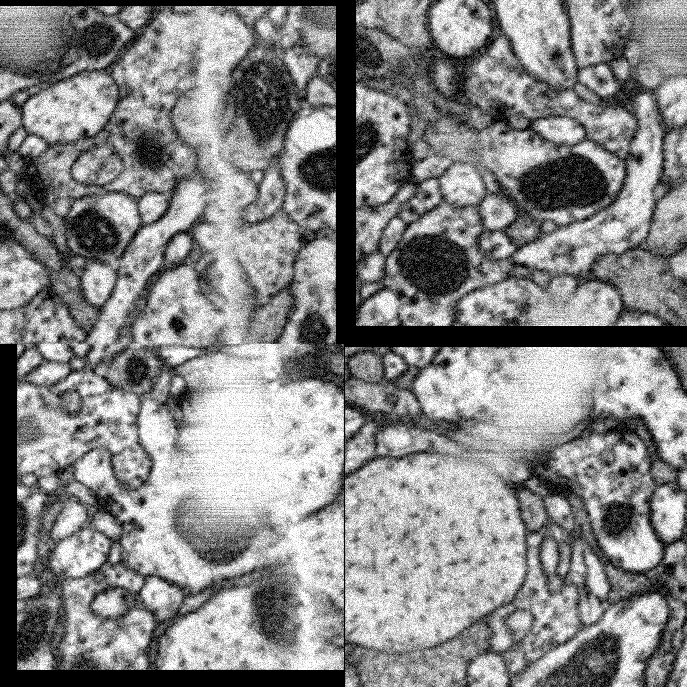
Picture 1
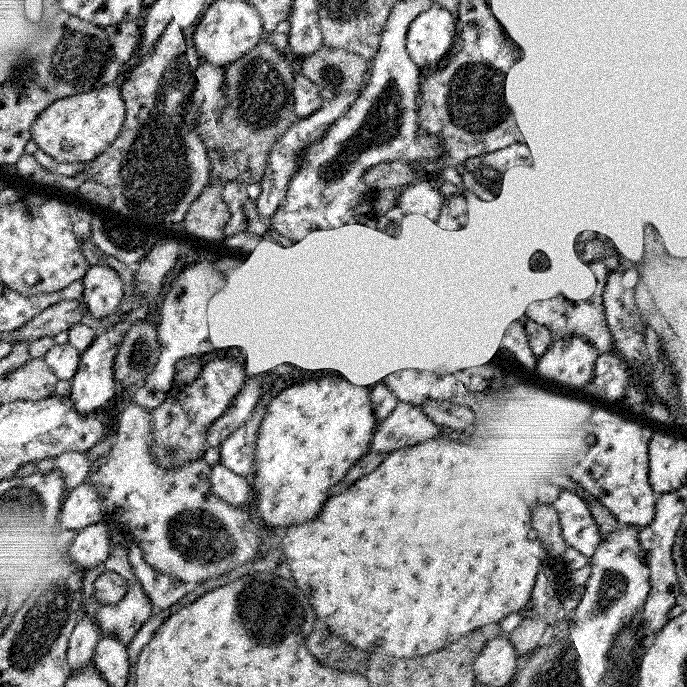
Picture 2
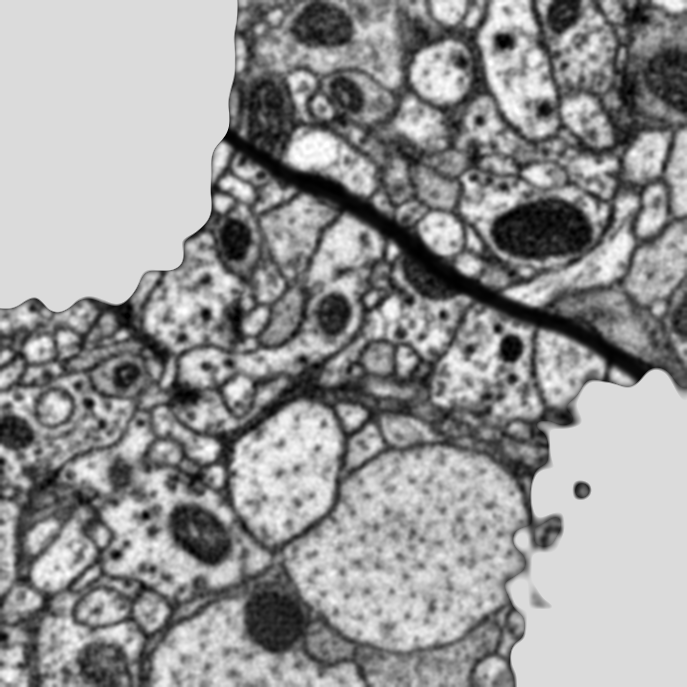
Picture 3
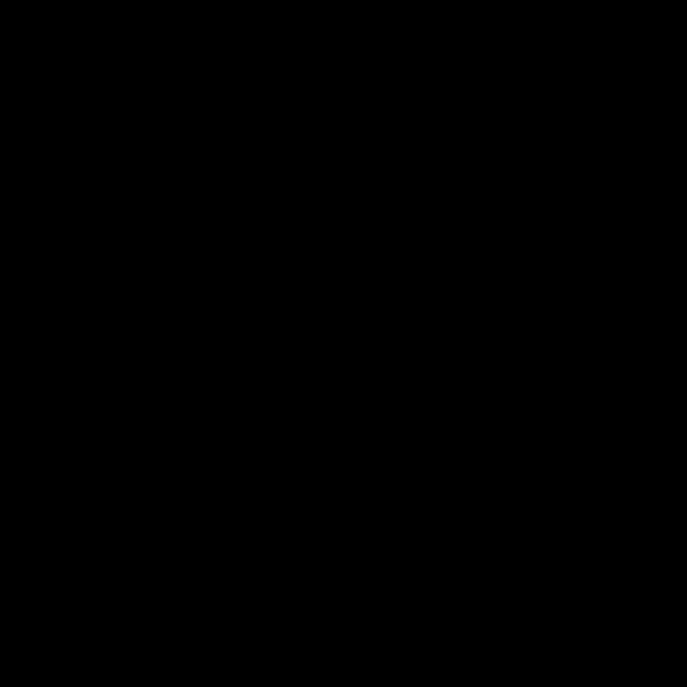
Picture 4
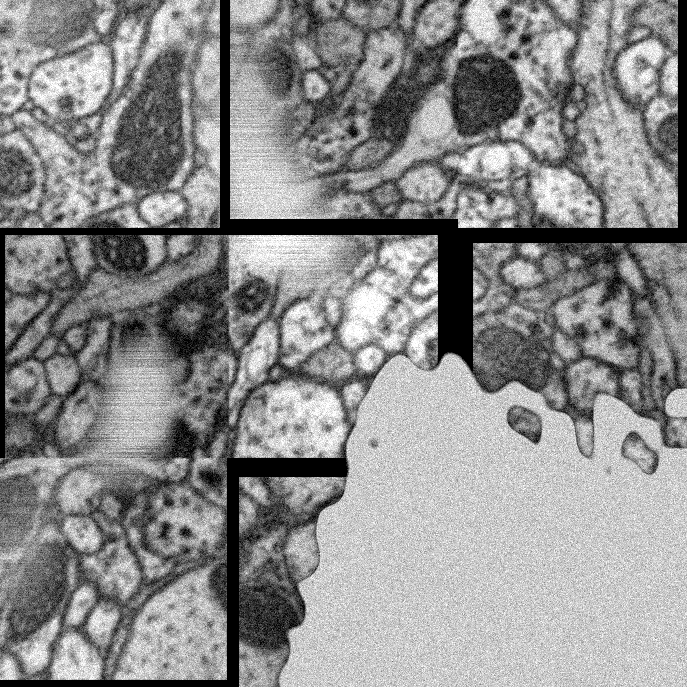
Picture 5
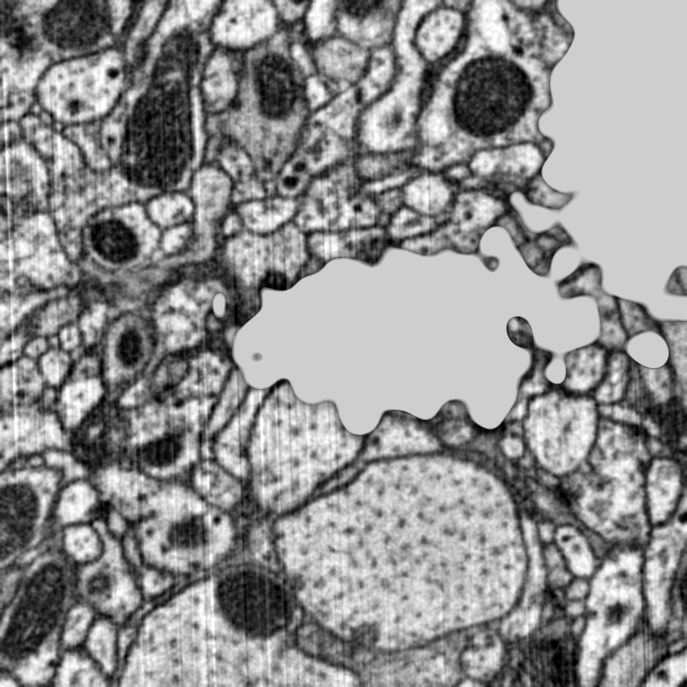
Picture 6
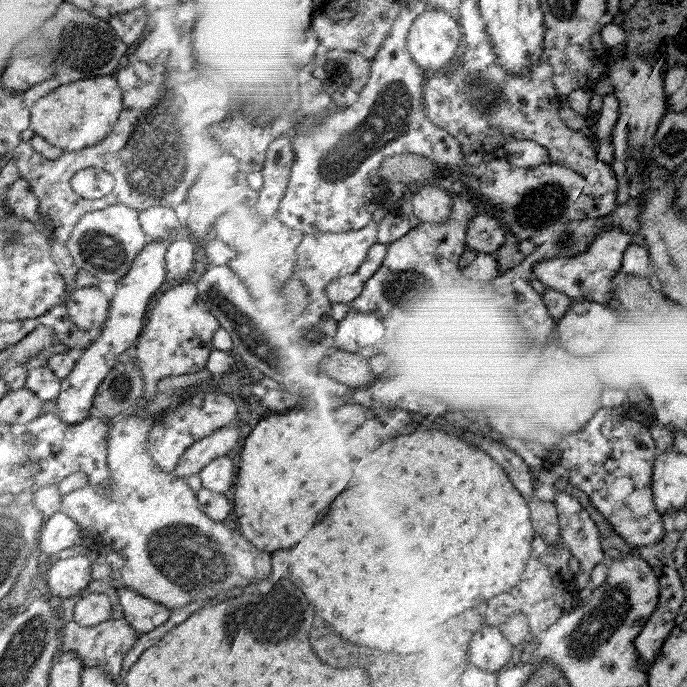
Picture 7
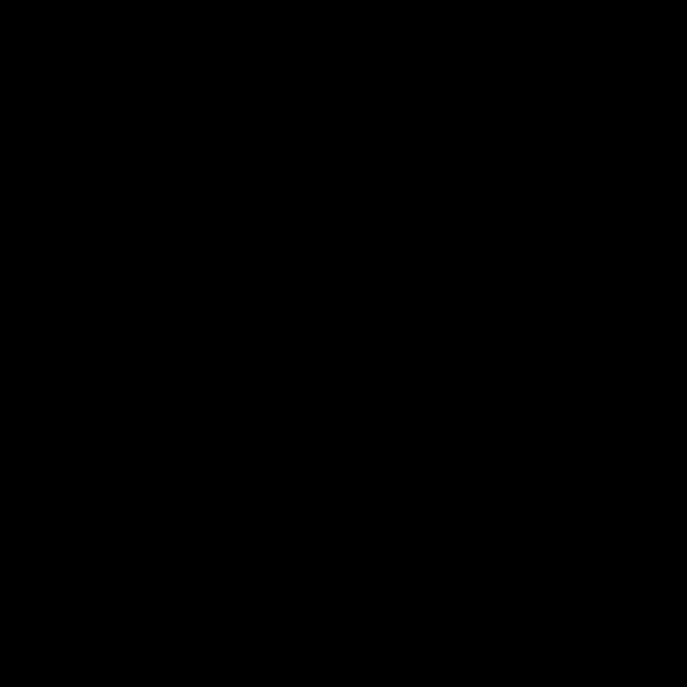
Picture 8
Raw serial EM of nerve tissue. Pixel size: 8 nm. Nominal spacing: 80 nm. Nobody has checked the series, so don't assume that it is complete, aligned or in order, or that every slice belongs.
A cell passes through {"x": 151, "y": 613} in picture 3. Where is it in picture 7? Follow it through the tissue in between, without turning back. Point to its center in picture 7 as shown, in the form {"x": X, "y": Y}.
{"x": 143, "y": 616}

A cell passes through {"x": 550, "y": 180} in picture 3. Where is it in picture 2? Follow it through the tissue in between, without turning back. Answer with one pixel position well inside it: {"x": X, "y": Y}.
{"x": 517, "y": 160}

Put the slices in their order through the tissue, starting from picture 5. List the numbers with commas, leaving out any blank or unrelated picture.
5, 6, 2, 7, 1, 3

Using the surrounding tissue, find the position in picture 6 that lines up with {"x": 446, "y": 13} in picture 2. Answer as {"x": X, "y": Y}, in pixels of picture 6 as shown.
{"x": 457, "y": 14}

